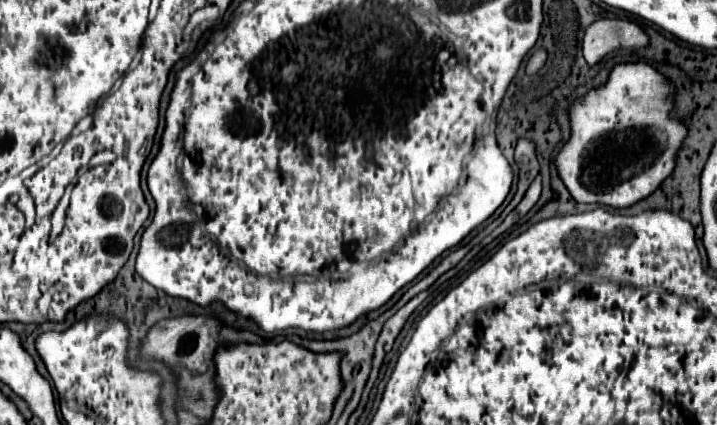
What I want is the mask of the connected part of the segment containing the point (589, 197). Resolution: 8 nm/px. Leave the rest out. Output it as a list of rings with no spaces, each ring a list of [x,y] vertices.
[[[646,62],[616,64],[602,88],[588,92],[572,106],[572,138],[556,156],[556,166],[576,202],[628,208],[652,194],[660,186],[662,178],[674,170],[674,150],[682,144],[686,126],[674,122],[670,114],[666,114],[666,110],[670,110],[668,96],[672,92],[674,88]]]

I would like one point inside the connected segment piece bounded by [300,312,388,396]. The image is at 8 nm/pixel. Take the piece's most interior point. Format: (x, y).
(356, 349)

